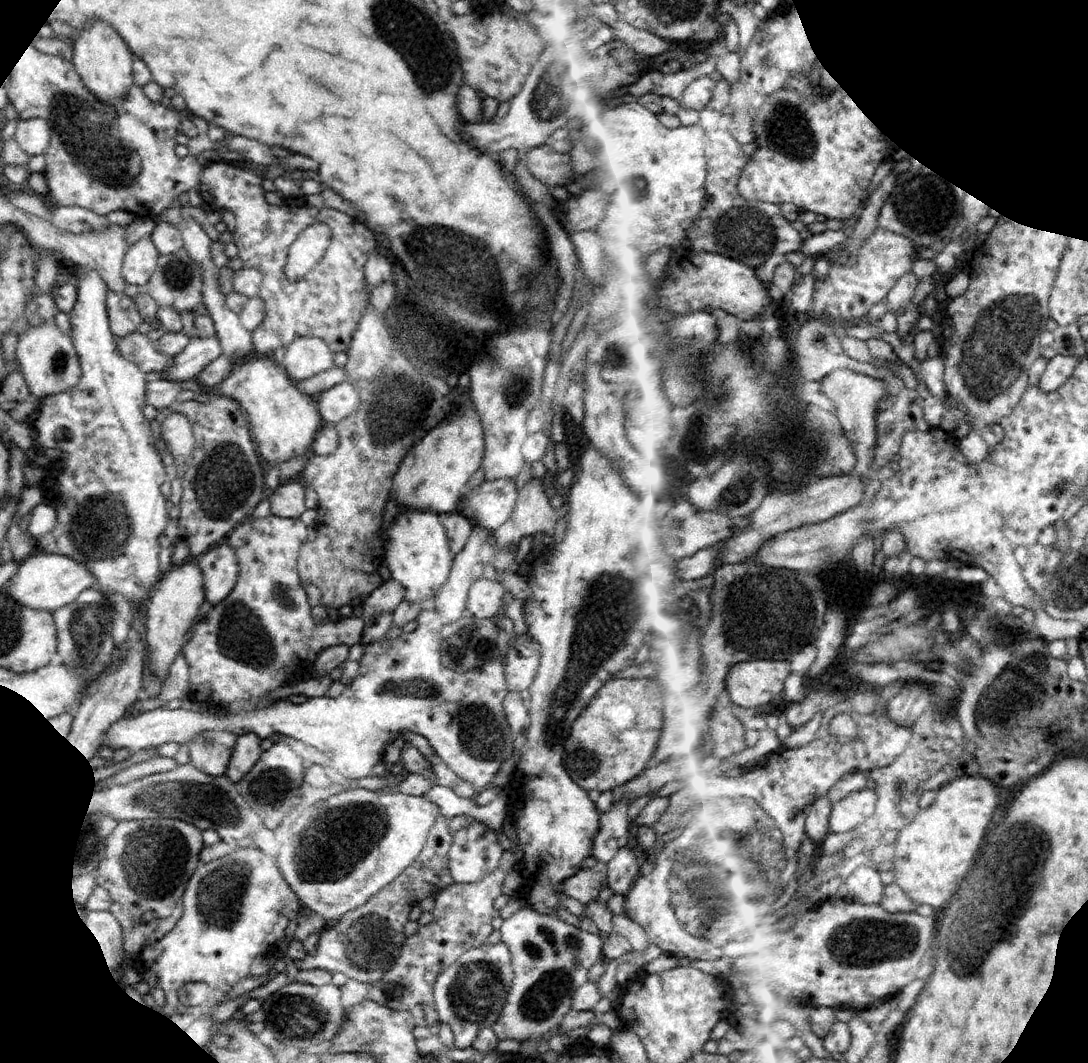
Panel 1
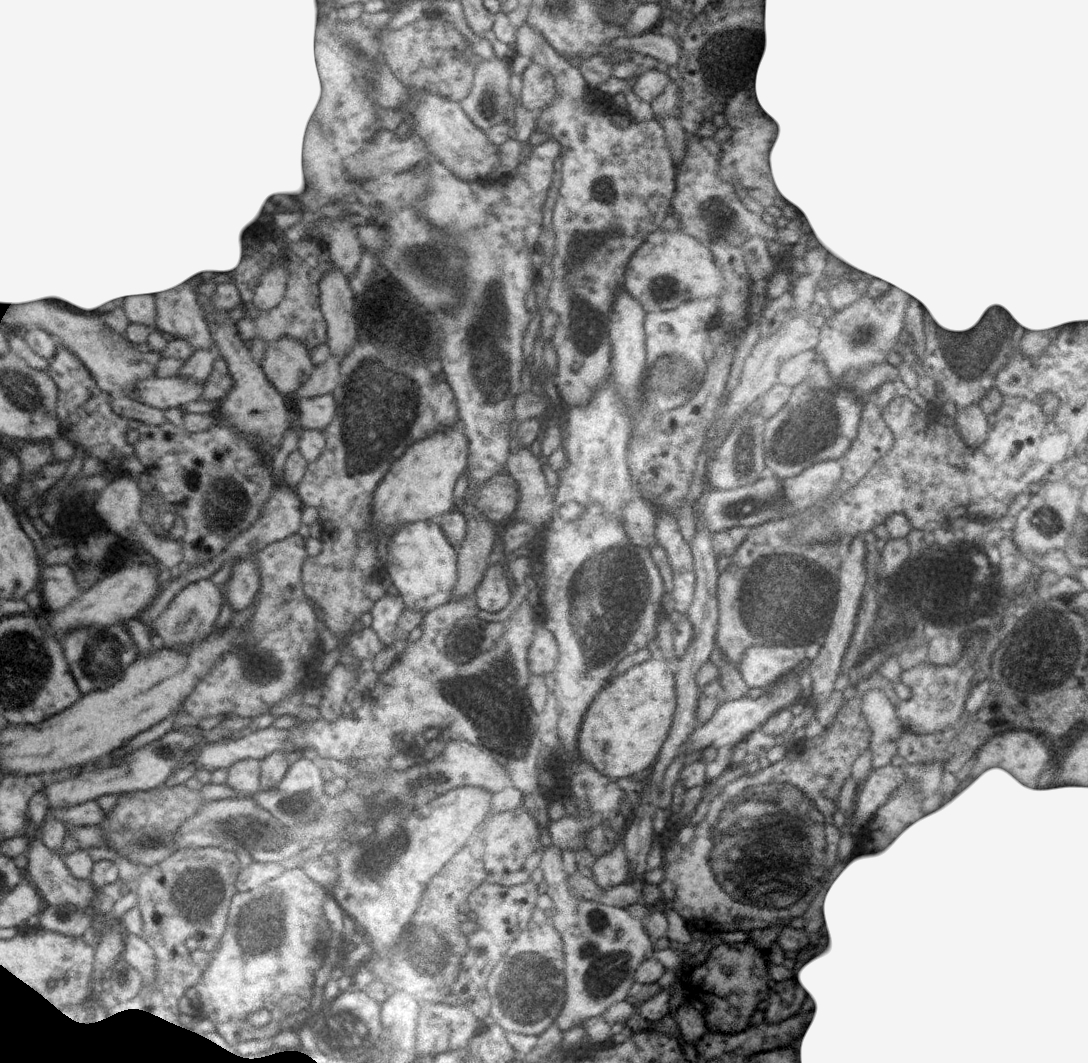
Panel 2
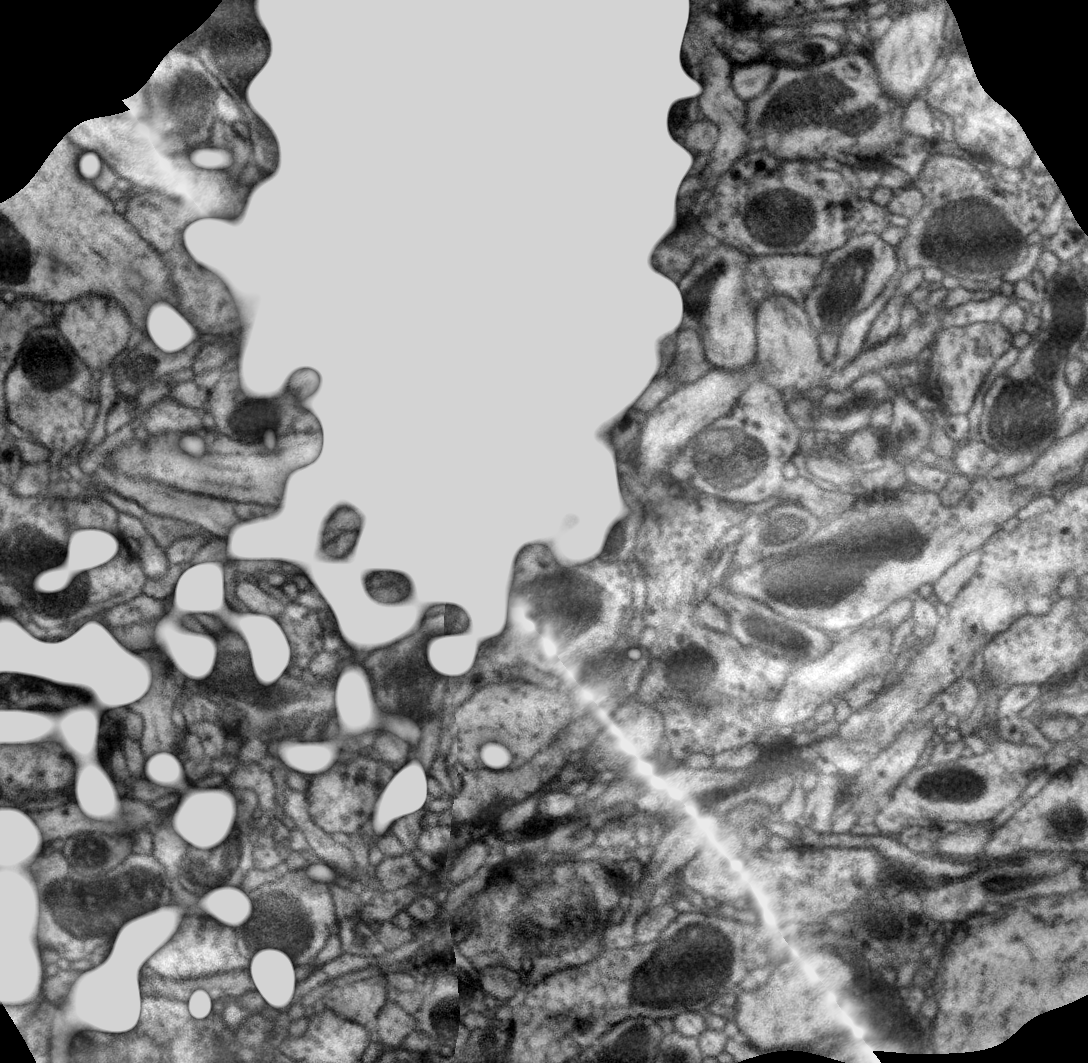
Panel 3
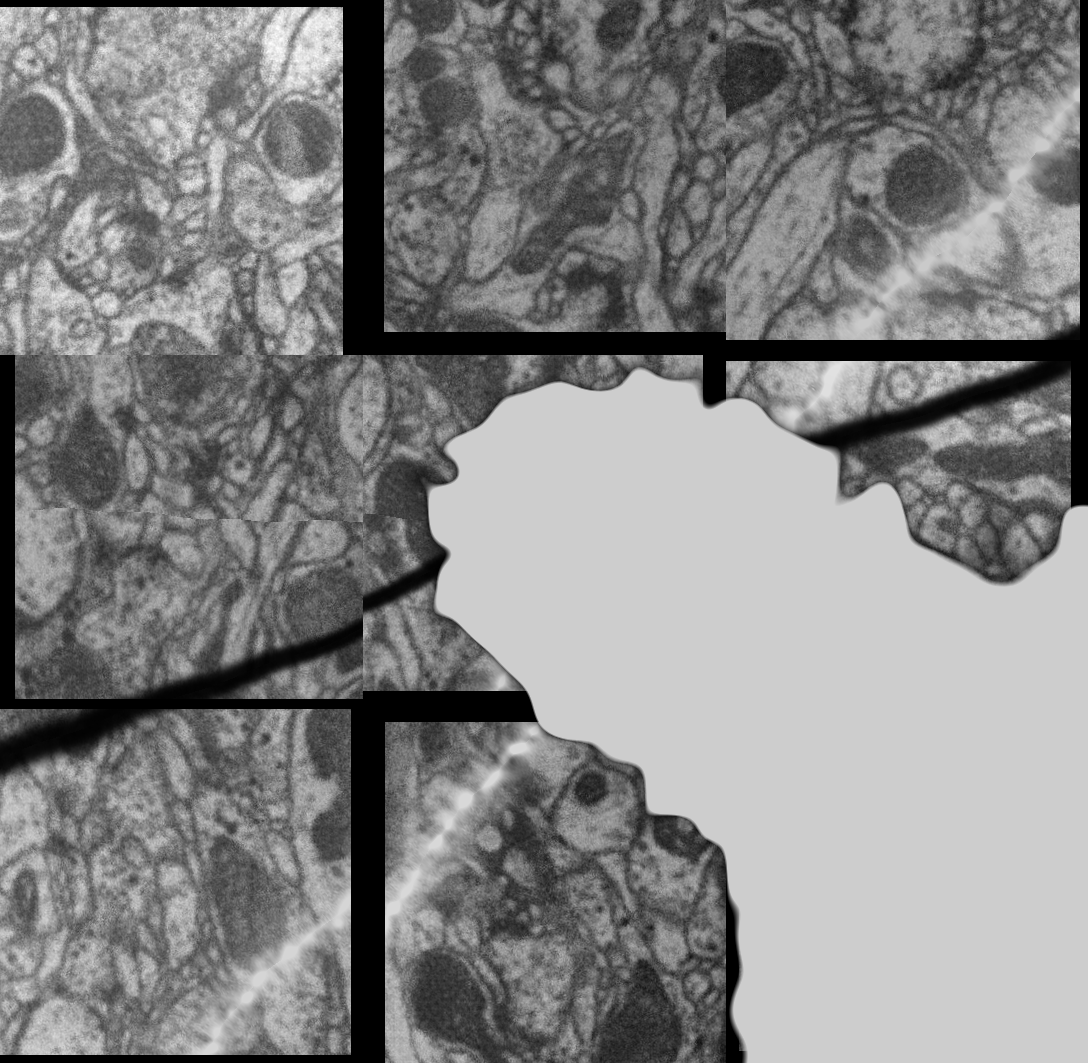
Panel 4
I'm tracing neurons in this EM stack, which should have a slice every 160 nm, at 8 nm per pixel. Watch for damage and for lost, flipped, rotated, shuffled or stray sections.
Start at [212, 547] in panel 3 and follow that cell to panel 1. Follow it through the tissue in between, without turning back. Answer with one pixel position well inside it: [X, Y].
[211, 751]

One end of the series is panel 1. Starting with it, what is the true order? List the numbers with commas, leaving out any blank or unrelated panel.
1, 2, 4, 3

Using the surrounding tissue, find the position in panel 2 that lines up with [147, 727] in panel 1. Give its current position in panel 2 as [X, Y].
[170, 761]

